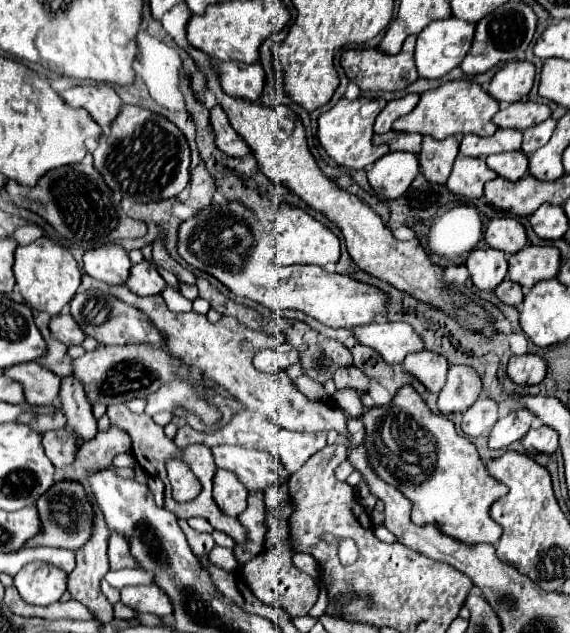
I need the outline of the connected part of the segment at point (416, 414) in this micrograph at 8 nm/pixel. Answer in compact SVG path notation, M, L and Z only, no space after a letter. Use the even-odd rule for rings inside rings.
M403 385L395 393L395 397L391 399L389 405L367 409L361 415L361 421L365 427L365 443L363 445L367 447L371 469L379 475L379 479L397 487L407 499L413 501L413 515L411 515L413 523L417 523L417 525L433 523L443 533L447 533L455 539L463 539L463 543L496 545L503 529L499 527L499 523L495 523L489 517L489 507L491 507L491 503L495 503L499 497L503 497L507 493L507 487L489 475L475 445L457 433L455 423L449 417L435 415L427 407L423 397L411 385ZM409 477L427 477L427 479L421 483L415 483Z

